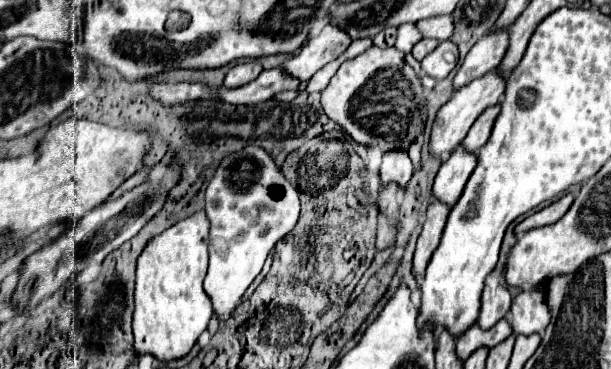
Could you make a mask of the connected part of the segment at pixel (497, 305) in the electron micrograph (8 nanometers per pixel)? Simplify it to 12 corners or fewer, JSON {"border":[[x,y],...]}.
{"border":[[486,284],[478,324],[492,328],[510,310],[506,284]]}

